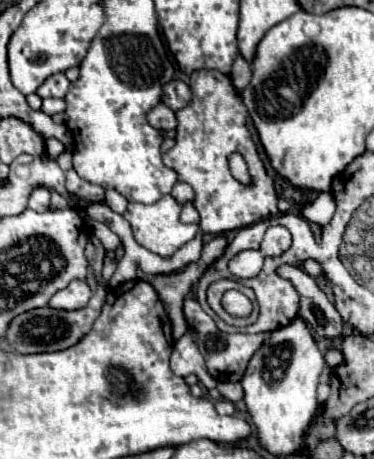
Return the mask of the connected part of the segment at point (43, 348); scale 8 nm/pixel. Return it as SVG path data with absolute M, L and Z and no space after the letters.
M90 236L88 244L86 244L86 258L94 270L94 278L98 280L98 292L94 292L92 300L88 302L86 308L80 308L80 310L72 310L72 312L66 312L66 310L54 310L50 306L44 306L44 308L34 308L34 310L28 310L20 316L16 316L8 328L6 328L6 342L20 354L42 354L42 352L58 352L58 350L66 350L70 346L74 346L76 342L80 342L92 328L94 320L100 316L102 312L102 306L104 306L104 300L106 300L106 288L102 284L102 276L100 276L100 270L102 270L102 260L104 260L104 246L102 242L96 238L96 236Z

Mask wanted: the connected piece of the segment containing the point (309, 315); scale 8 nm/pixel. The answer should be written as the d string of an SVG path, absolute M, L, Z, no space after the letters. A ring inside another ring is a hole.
M282 264L276 268L276 274L290 280L300 296L300 316L312 326L318 336L334 340L342 336L342 316L336 312L328 296L318 288L316 280L306 274L302 266Z

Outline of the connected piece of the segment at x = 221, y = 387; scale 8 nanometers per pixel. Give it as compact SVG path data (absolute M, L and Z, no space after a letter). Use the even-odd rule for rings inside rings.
M218 382L218 392L230 402L238 402L244 396L240 382Z

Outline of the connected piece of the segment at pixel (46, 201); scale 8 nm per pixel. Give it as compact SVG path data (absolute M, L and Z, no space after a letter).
M34 192L30 196L28 206L36 212L46 212L50 208L50 192Z

